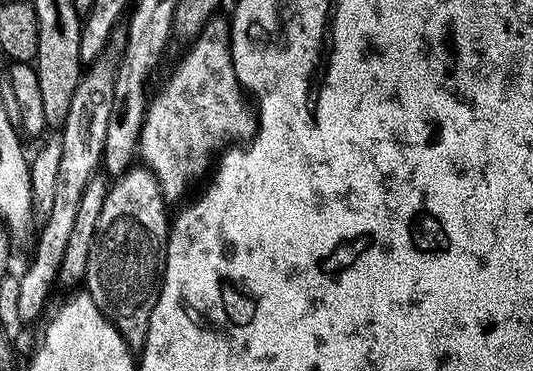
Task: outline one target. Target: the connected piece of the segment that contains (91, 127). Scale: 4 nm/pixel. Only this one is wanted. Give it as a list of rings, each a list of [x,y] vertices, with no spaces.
[[[99,57],[85,68],[82,80],[76,85],[76,93],[72,93],[72,105],[68,105],[68,117],[60,128],[62,156],[60,157],[60,177],[56,177],[56,198],[52,204],[52,213],[41,224],[40,234],[34,247],[34,260],[26,272],[21,272],[18,280],[20,289],[20,313],[23,320],[30,321],[42,311],[46,303],[46,294],[50,286],[58,279],[58,270],[64,257],[64,249],[68,249],[68,237],[72,234],[72,225],[76,221],[76,213],[80,205],[80,197],[84,197],[84,189],[93,175],[99,174],[104,149],[104,137],[108,133],[108,113],[112,113],[112,89],[114,88],[115,60]]]

